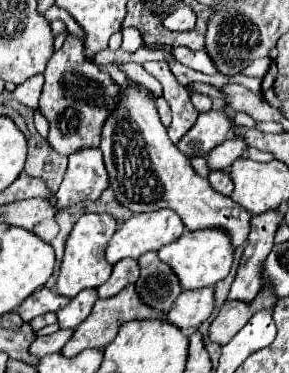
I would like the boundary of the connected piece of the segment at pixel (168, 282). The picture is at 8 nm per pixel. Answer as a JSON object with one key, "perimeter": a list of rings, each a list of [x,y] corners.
{"perimeter":[[[150,250],[138,258],[140,278],[136,280],[136,290],[140,298],[164,314],[170,310],[172,302],[182,292],[176,272],[158,258],[158,252]]]}

